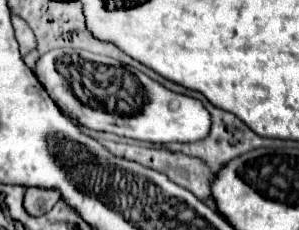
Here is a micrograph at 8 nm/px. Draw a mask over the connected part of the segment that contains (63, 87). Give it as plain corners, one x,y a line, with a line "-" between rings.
51,49
45,53
37,63
37,79
49,93
49,97
71,117
75,117
79,123
87,125
95,131
107,131
115,133
119,137
137,139
137,141
151,141
151,143
193,143
201,141
211,131
211,115
203,107
203,103
195,97
175,93
155,79
147,77
143,71
133,69
129,65
115,65
115,59
95,55
83,49

